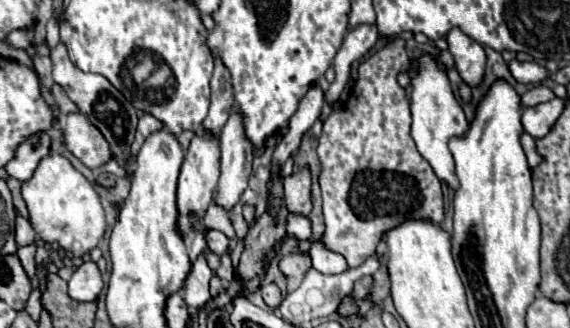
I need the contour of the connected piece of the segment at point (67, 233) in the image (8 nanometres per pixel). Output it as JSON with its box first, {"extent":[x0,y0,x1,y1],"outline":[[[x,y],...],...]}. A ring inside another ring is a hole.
{"extent":[22,155,106,257],"outline":[[[46,155],[34,171],[34,177],[22,183],[22,197],[28,205],[36,235],[46,243],[56,241],[62,249],[74,253],[76,257],[82,257],[94,249],[106,231],[104,209],[98,193],[64,155]]]}

